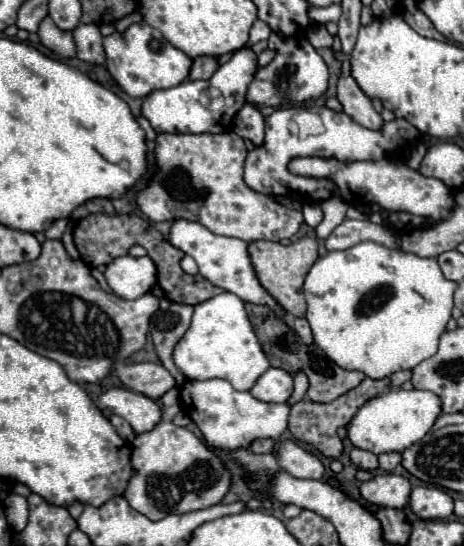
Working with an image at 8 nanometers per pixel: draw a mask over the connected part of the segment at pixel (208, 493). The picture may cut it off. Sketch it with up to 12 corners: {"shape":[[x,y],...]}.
{"shape":[[191,430],[137,434],[125,498],[151,520],[221,502],[231,474]]}

